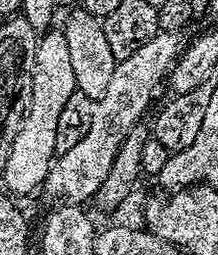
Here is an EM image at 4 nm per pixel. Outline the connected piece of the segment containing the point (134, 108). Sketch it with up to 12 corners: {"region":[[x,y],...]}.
{"region":[[162,31],[118,62],[91,129],[44,190],[85,205],[186,46]]}

